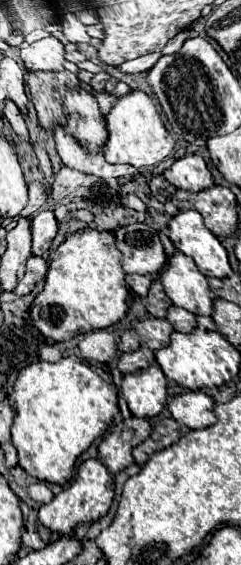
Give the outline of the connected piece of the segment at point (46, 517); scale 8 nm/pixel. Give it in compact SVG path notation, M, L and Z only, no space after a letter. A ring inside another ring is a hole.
M90 458L84 464L80 464L72 484L66 486L60 494L56 494L52 502L44 504L38 510L38 520L52 532L70 534L74 526L84 522L96 522L98 518L102 518L110 510L112 498L114 498L114 476L102 464L100 458Z

